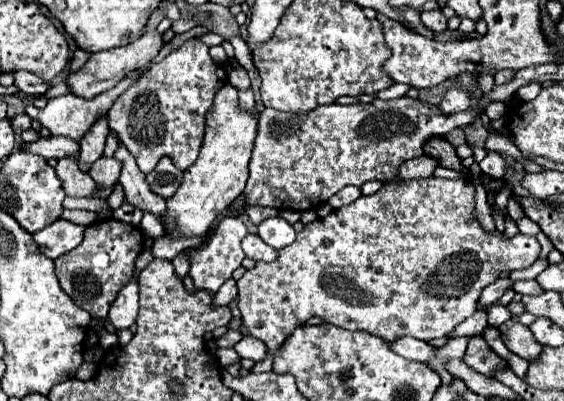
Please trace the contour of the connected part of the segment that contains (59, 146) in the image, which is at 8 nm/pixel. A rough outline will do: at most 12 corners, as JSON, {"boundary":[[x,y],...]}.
{"boundary":[[66,137],[20,143],[20,151],[44,159],[78,157],[78,143]]}

